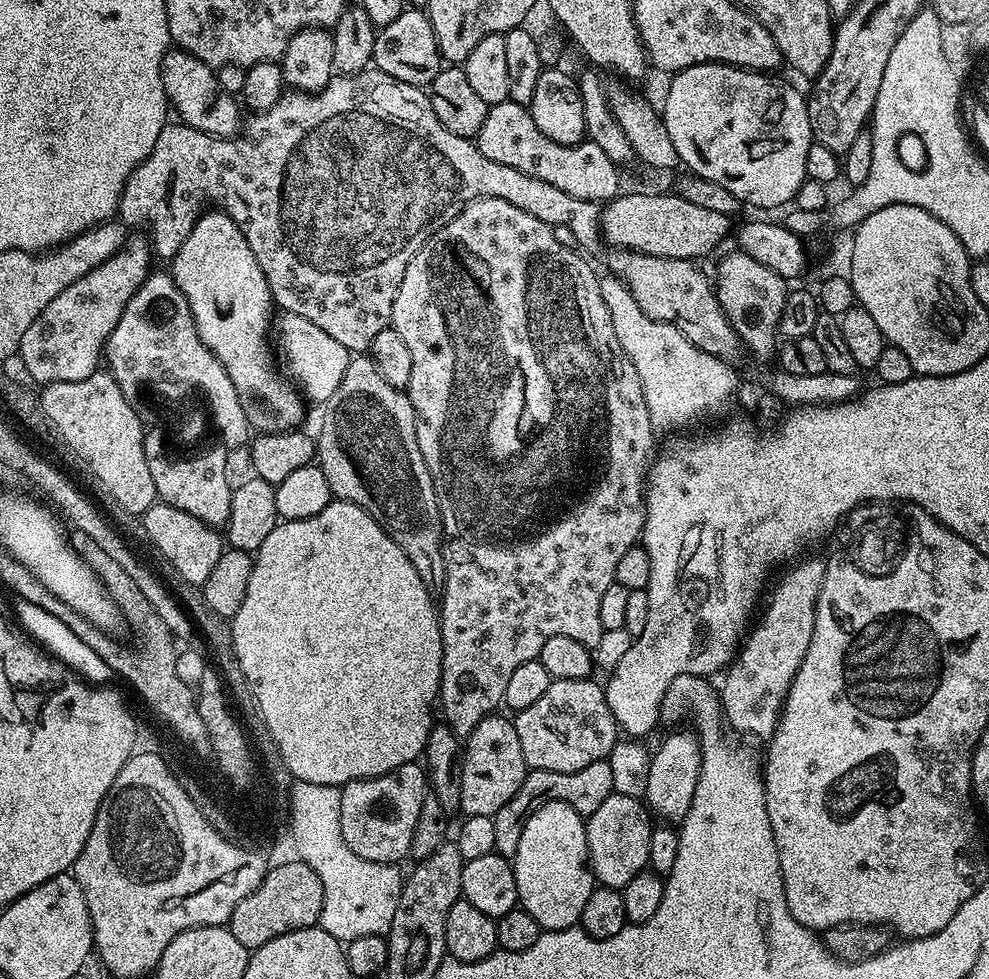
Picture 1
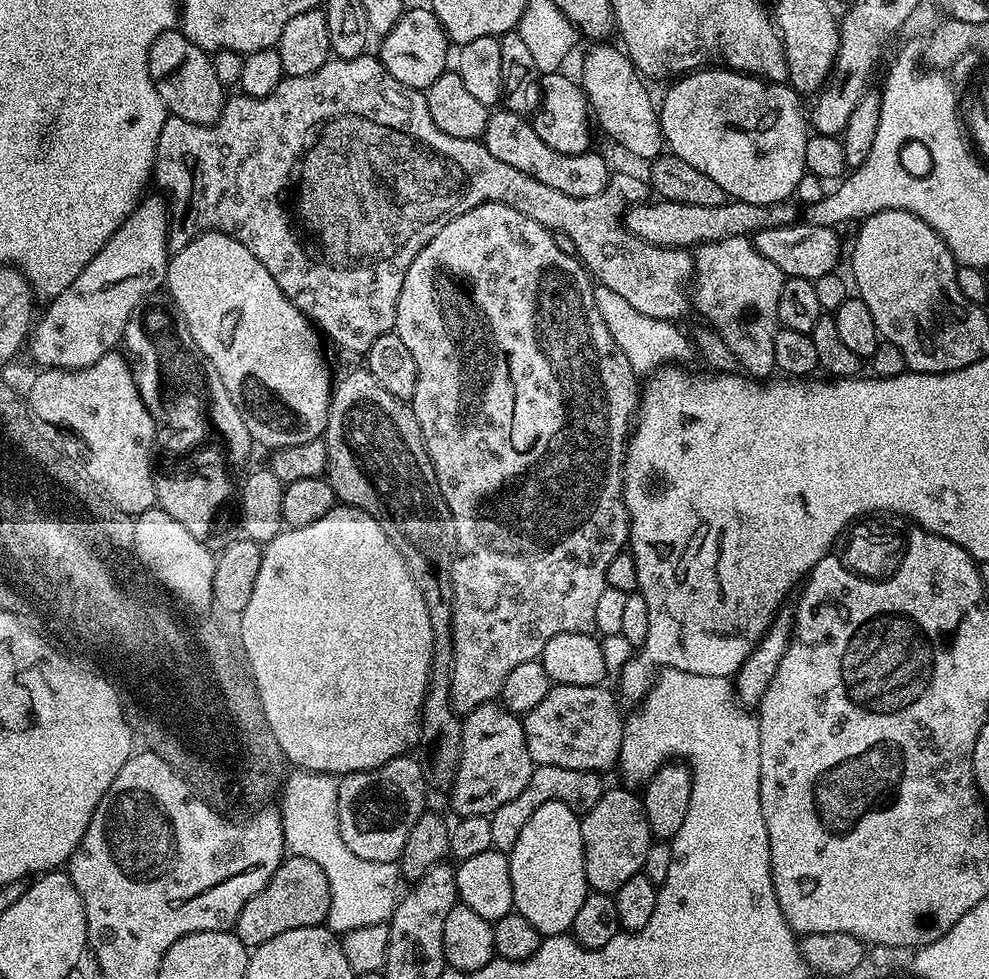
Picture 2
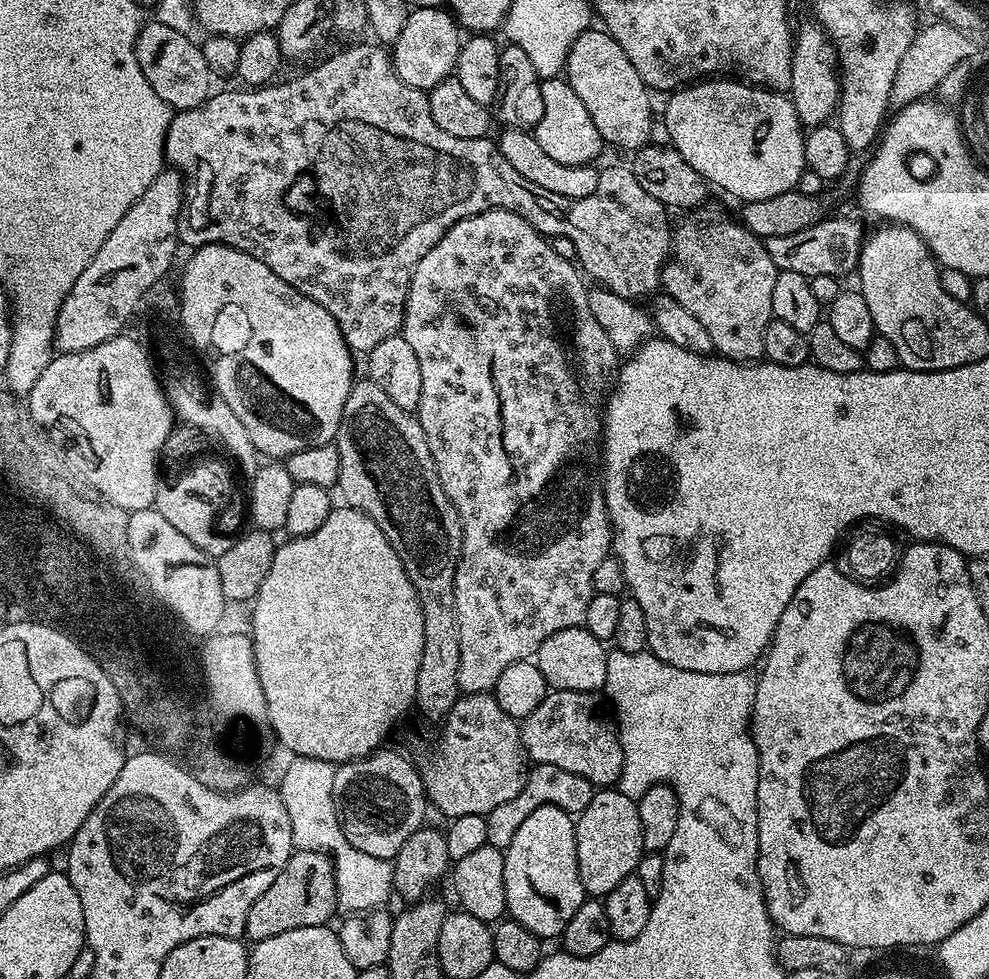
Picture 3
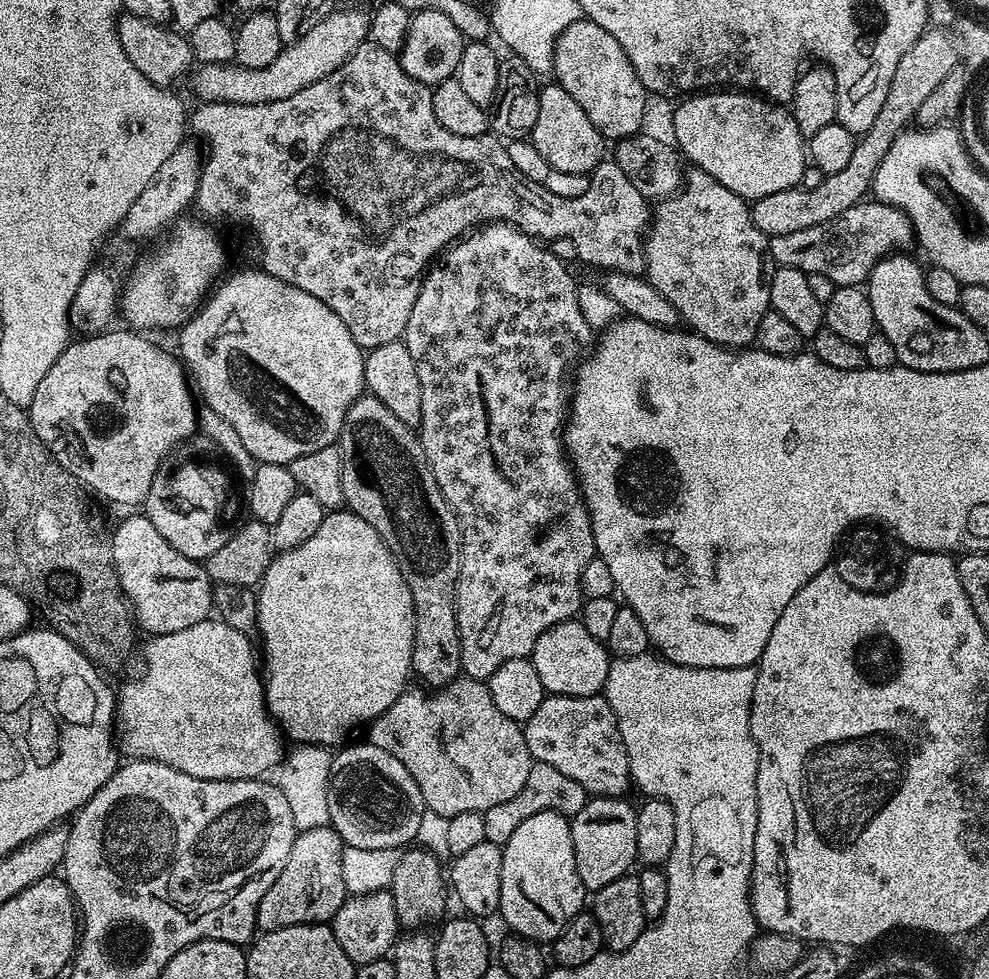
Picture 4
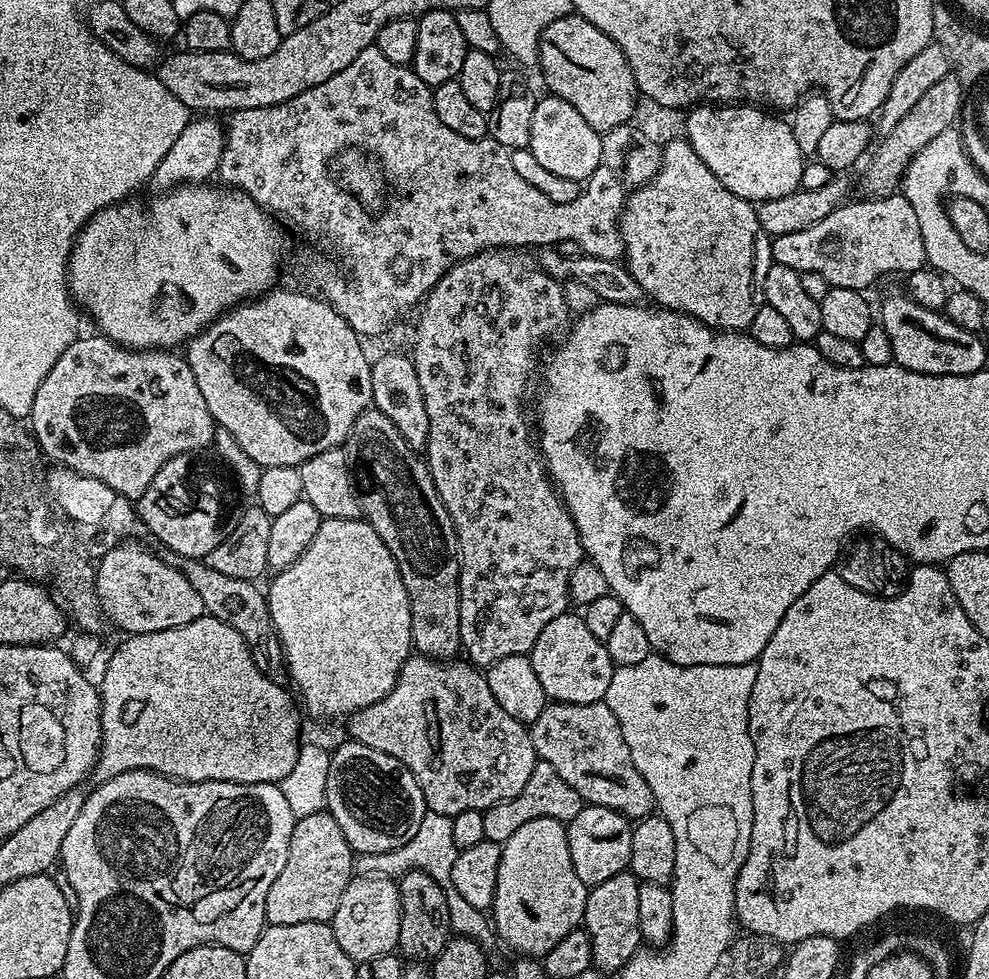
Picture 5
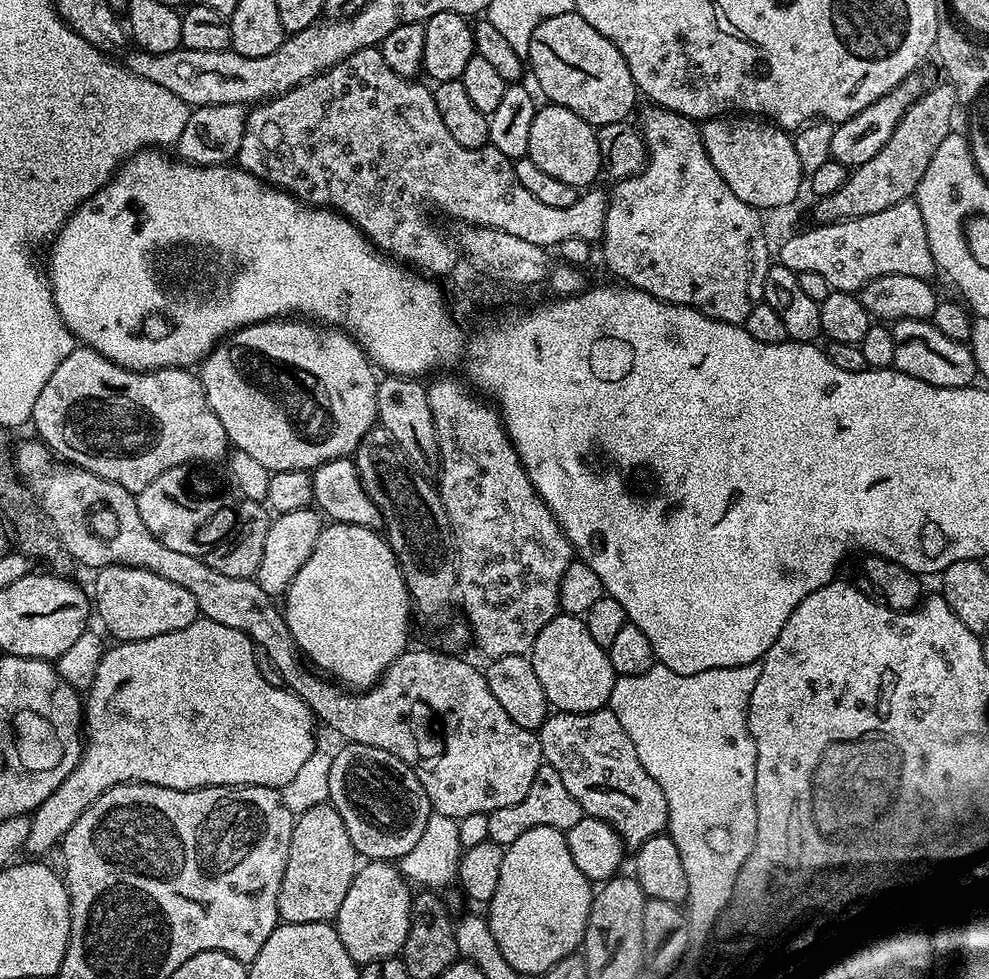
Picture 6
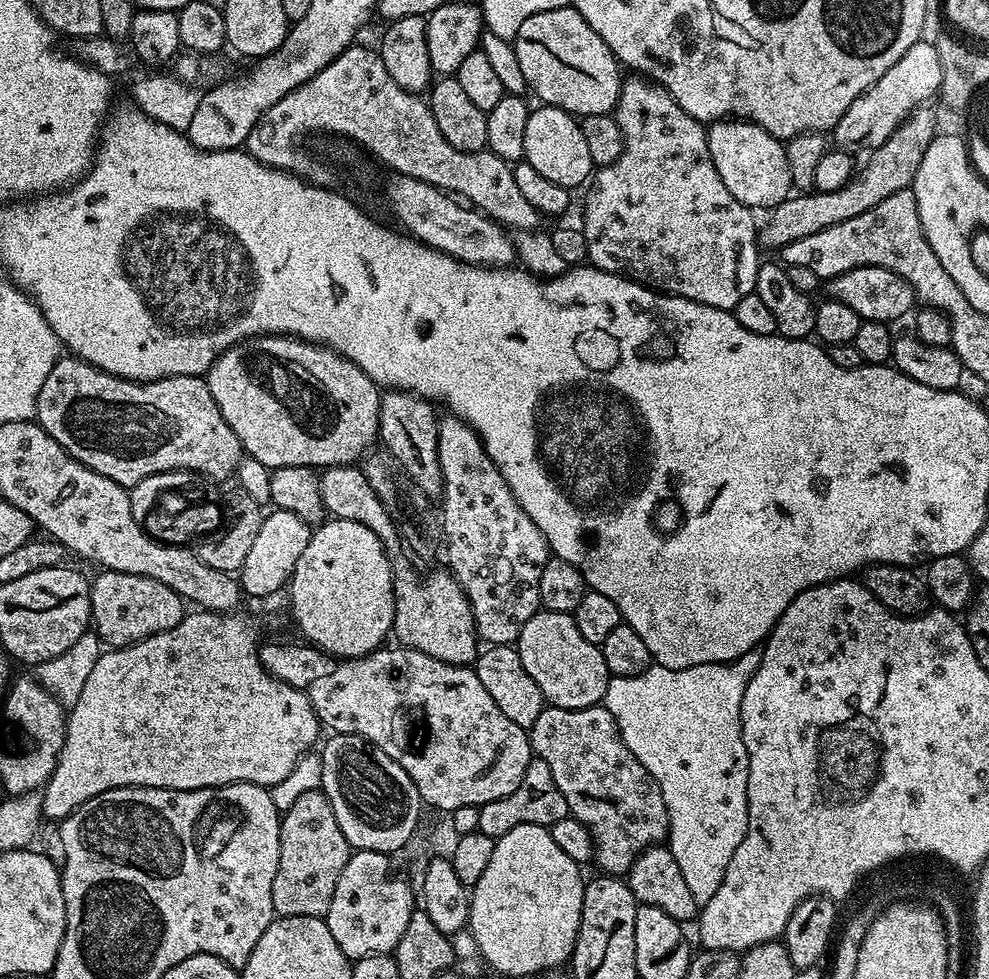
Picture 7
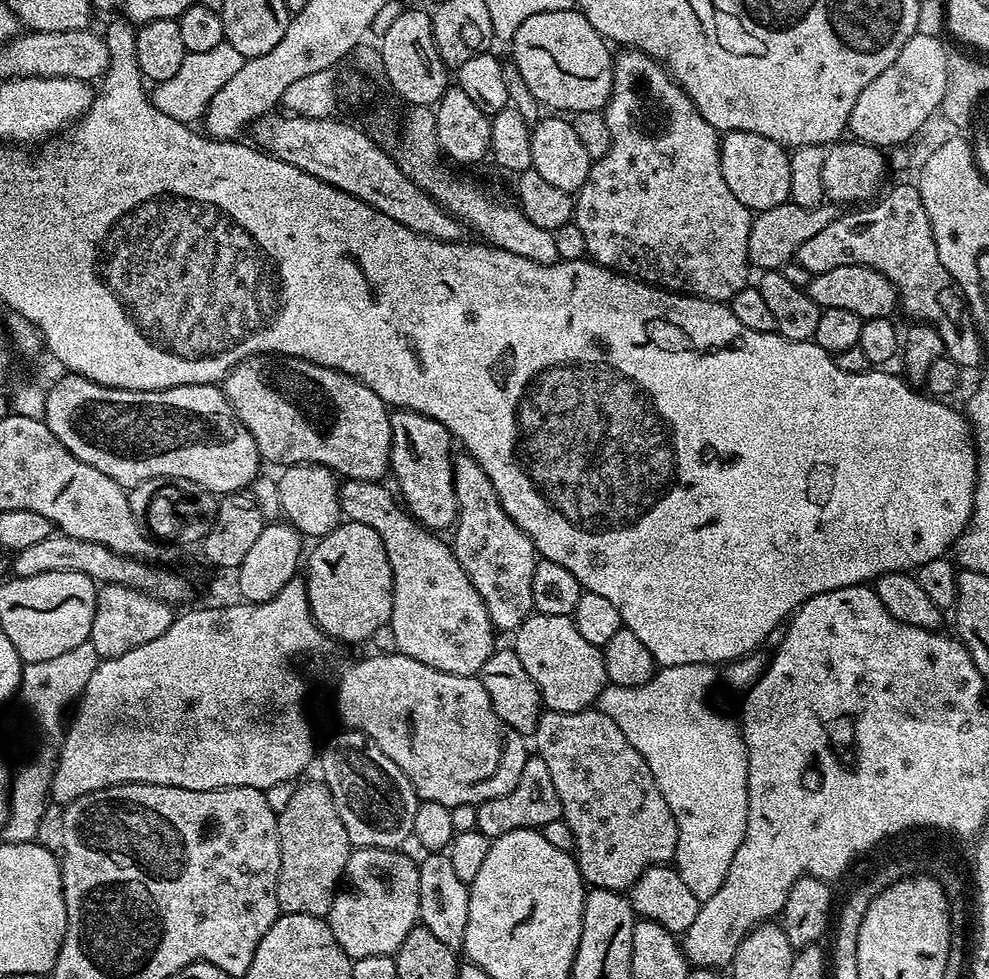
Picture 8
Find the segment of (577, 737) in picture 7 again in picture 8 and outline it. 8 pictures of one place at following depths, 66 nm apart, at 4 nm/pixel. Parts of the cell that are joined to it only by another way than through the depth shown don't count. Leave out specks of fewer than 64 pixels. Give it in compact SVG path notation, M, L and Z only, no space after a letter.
M602 710L545 711L534 733L535 751L546 762L554 790L562 802L563 819L574 834L574 855L585 885L627 893L650 866L675 861L678 826L646 758Z

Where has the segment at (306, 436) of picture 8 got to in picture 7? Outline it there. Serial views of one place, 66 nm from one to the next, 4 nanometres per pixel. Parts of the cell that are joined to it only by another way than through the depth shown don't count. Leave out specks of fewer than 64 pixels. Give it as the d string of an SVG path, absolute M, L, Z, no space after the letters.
M253 336L241 344L235 344L233 348L227 348L212 364L212 369L206 373L206 379L210 386L210 394L214 394L214 402L218 406L218 410L222 410L222 418L226 418L226 422L234 430L234 434L238 434L241 449L251 459L262 462L262 466L266 466L270 470L286 466L323 470L343 464L356 464L365 459L366 453L373 447L371 444L377 443L380 434L381 389L364 371L358 366L354 366L352 360L340 356L333 348L325 348L322 344L312 344L309 340L297 340L295 336Z

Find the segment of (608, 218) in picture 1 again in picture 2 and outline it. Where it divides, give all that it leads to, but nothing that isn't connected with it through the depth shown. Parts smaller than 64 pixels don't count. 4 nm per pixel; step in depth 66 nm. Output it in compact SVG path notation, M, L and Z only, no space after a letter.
M653 199L651 202L633 204L624 214L624 227L638 238L650 242L659 248L695 249L702 244L709 244L722 238L747 236L774 228L797 223L798 208L792 202L783 204L755 204L729 199L722 206L686 206L669 200Z

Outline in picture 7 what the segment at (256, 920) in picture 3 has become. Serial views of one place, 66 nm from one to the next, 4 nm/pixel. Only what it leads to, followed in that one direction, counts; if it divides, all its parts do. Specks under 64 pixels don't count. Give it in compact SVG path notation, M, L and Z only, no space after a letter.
M322 790L307 792L294 801L294 806L280 818L280 865L274 874L272 901L277 917L319 916L327 913L334 898L334 886L346 866L350 846L334 810Z

